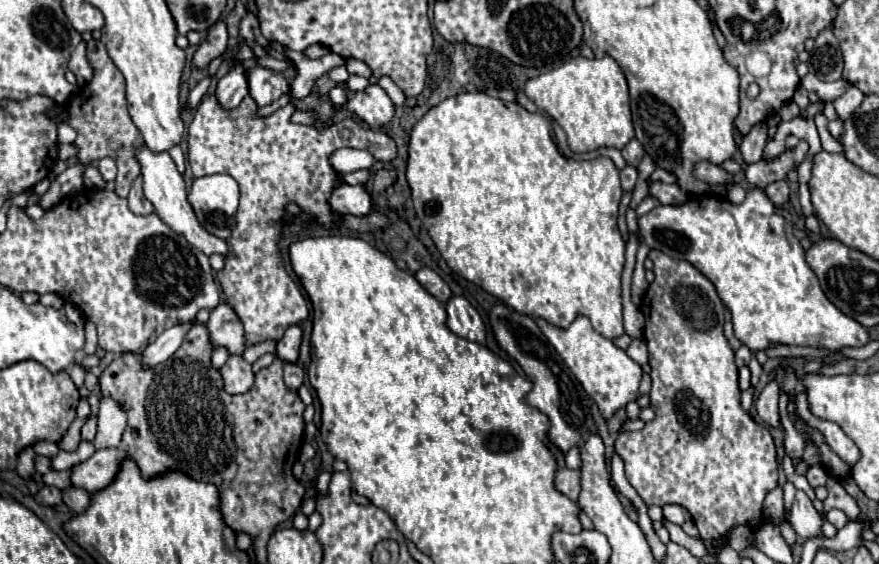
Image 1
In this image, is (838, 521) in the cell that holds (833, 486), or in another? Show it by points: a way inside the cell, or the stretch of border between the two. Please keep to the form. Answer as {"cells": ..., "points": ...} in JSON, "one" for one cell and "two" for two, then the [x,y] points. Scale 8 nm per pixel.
{"cells":"two","points":[[824,514],[832,510],[832,508],[839,508],[840,510],[843,510],[846,513],[846,516],[848,516],[849,520]]}

